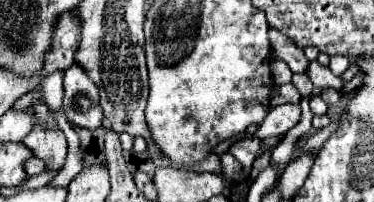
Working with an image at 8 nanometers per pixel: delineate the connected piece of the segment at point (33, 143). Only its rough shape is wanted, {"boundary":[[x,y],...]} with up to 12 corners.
{"boundary":[[37,102],[39,124],[23,138],[47,170],[67,156],[65,134],[49,106]]}

